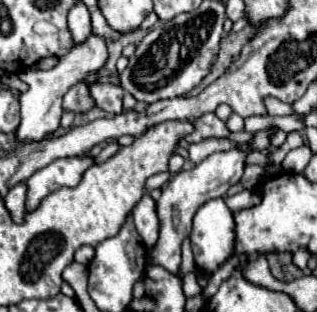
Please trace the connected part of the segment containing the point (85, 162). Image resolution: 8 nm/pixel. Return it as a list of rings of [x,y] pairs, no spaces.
[[[58,158],[46,168],[34,172],[26,182],[26,210],[32,212],[44,200],[44,196],[56,192],[58,188],[74,188],[82,174],[94,164],[92,158]]]

